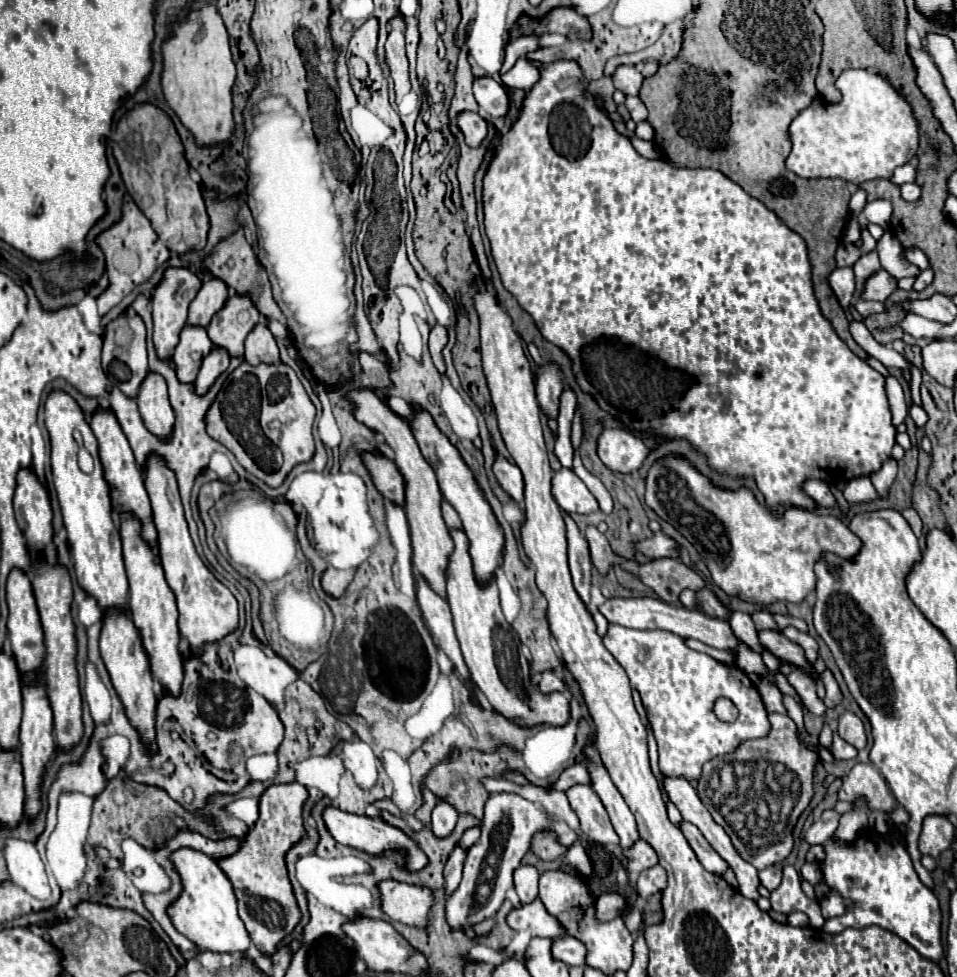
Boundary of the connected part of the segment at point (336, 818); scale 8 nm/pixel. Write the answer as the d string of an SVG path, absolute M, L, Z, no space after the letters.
M326 808L324 810L324 822L326 822L330 834L336 838L336 842L340 842L344 846L358 848L358 850L368 852L372 856L382 856L384 850L402 852L404 866L410 872L418 872L418 870L422 870L428 864L428 856L418 848L418 844L412 838L408 838L402 830L398 830L398 828L386 824L386 822L380 822L380 820L374 820L374 818L368 818L368 816L348 814L348 812L342 812L338 808Z

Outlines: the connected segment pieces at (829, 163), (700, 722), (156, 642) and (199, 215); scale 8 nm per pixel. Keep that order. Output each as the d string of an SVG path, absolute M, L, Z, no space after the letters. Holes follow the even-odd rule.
M844 70L838 78L838 90L842 92L842 100L836 104L828 104L820 94L812 100L812 104L804 110L798 112L798 116L792 120L790 124L790 140L792 140L792 150L786 158L786 168L802 178L842 178L854 186L860 186L866 180L876 180L876 178L890 178L892 172L898 166L904 166L906 162L910 162L916 156L918 150L918 122L914 122L914 114L910 114L910 106L906 106L906 100L890 86L890 82L886 82L886 78L882 78L880 74L874 74L874 70Z
M610 624L602 640L622 664L632 688L638 690L642 698L646 718L658 744L658 764L666 776L680 776L688 782L698 780L702 766L708 760L732 754L744 740L768 734L768 712L744 670L720 664L712 656L688 648L684 638L666 630L635 630ZM718 698L734 702L738 708L738 718L734 722L722 722L716 718L714 702Z
M122 514L120 516L120 534L122 534L122 546L124 546L124 562L126 562L126 574L130 582L130 616L134 626L140 632L142 638L142 648L148 656L150 662L150 672L152 676L158 678L162 690L170 696L180 696L182 690L182 678L184 678L184 660L178 650L180 644L180 632L178 632L178 608L174 602L174 594L170 586L166 584L164 570L156 562L154 550L146 546L140 538L140 522L130 516Z
M140 104L128 112L114 132L114 156L130 198L150 220L158 238L176 254L200 252L206 246L210 218L200 184L190 178L184 146L172 120L152 104Z

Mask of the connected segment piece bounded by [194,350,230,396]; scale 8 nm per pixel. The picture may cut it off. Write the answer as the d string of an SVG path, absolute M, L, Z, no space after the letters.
M212 350L200 366L198 378L194 382L194 392L198 396L204 396L212 388L216 378L228 368L228 364L230 364L230 356L226 354L226 350Z

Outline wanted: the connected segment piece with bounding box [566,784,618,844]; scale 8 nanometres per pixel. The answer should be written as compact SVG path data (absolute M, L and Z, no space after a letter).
M572 786L570 790L566 790L566 796L570 798L572 810L580 818L584 836L592 838L598 844L618 842L618 834L614 834L610 818L606 818L606 808L590 786Z

